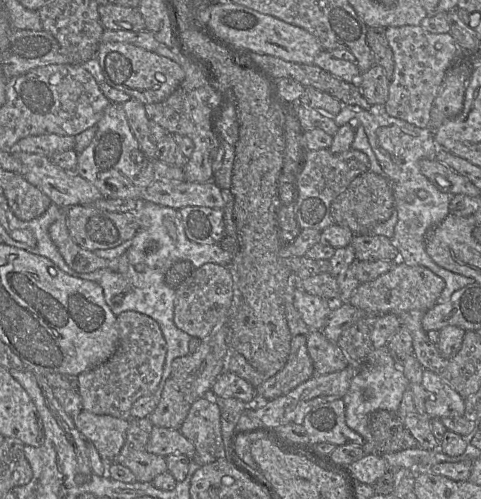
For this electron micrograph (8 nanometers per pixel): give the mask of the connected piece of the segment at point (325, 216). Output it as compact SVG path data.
M329 149L306 150L306 155L298 171L296 220L300 229L323 231L334 222L331 217L331 203L344 191L358 175L370 170L368 156L356 149L342 153L332 153Z

